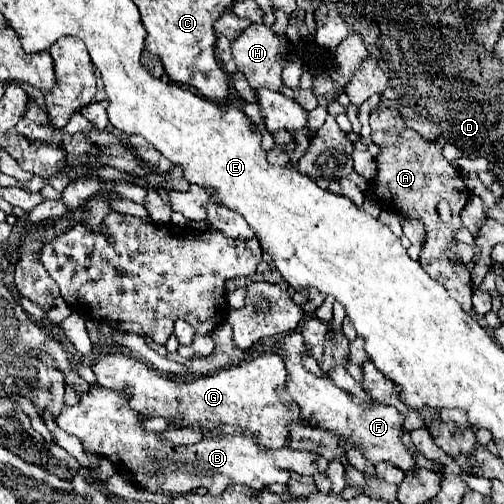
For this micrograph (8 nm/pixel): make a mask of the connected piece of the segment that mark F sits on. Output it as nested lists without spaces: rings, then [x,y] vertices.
[[[299,330],[289,332],[281,342],[281,356],[285,356],[285,366],[287,366],[287,386],[285,392],[281,392],[281,396],[285,396],[285,400],[293,400],[301,412],[305,412],[305,416],[313,416],[313,420],[317,420],[317,424],[325,426],[327,430],[339,434],[341,438],[349,440],[351,444],[359,446],[361,452],[377,462],[391,462],[395,466],[399,466],[405,474],[415,474],[415,456],[411,454],[411,450],[403,444],[401,436],[407,432],[403,428],[405,424],[405,416],[387,404],[357,404],[353,400],[351,394],[347,394],[347,390],[335,386],[335,382],[329,376],[313,376],[311,372],[307,372],[301,364],[301,354],[305,352],[305,340],[301,336]]]

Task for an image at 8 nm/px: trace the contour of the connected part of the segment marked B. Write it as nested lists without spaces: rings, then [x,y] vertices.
[[[91,386],[89,394],[83,396],[77,406],[65,406],[65,412],[61,412],[57,418],[57,426],[67,434],[77,436],[87,452],[111,460],[115,472],[127,476],[137,488],[149,492],[187,494],[203,486],[217,496],[225,490],[225,486],[231,484],[243,484],[253,490],[261,490],[271,484],[287,484],[289,470],[301,476],[317,474],[319,452],[295,450],[289,446],[271,450],[259,444],[251,434],[243,436],[238,429],[229,425],[218,427],[223,438],[203,438],[191,446],[175,446],[159,440],[155,432],[147,432],[141,426],[139,414],[129,408],[127,398],[121,392],[99,386]]]

